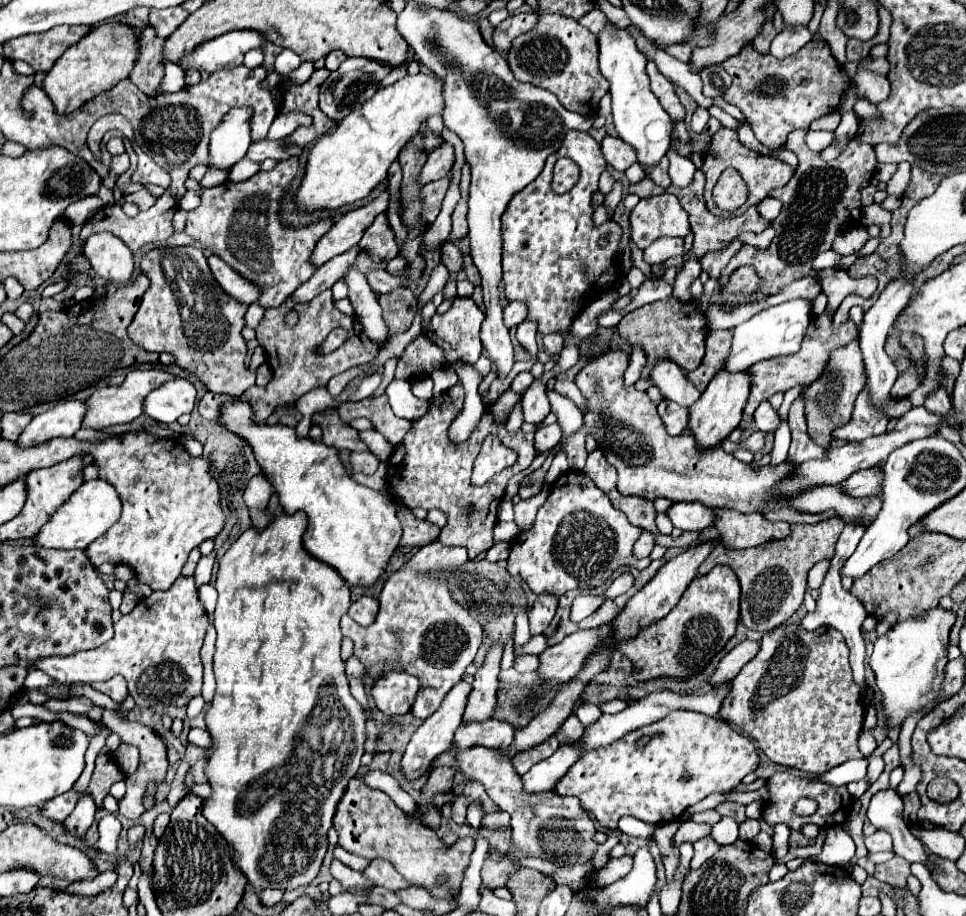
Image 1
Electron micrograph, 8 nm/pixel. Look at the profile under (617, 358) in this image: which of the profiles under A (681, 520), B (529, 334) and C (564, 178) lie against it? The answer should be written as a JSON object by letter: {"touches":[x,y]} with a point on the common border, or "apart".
{"A":{"touches":[696,502]},"B":"apart","C":"apart"}

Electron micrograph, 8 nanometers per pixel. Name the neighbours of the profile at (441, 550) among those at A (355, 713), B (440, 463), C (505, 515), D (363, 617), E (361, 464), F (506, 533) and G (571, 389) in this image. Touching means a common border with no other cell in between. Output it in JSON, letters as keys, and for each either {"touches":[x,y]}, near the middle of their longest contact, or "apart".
{"A":{"touches":[339,625]},"B":{"touches":[454,546]},"C":"apart","D":{"touches":[362,625]},"E":"apart","F":"apart","G":"apart"}

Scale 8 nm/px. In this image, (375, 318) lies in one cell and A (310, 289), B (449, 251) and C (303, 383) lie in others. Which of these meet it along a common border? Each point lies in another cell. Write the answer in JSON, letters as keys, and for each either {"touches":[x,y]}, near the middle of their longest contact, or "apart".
{"A":{"touches":[345,271]},"B":"apart","C":{"touches":[364,332]}}

